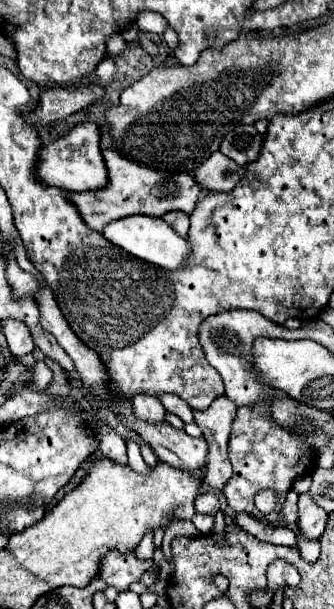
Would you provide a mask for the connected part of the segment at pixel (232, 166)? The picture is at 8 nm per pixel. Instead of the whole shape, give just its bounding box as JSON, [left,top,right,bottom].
[194,152,246,192]

